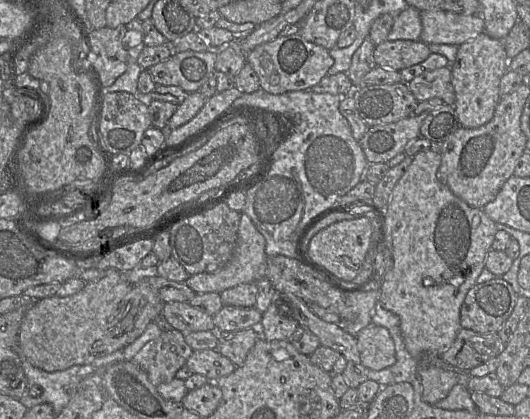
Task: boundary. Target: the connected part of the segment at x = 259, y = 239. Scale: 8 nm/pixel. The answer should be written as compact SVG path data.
M241 212L236 247L230 261L215 272L190 275L185 283L196 293L221 293L243 283L256 283L266 275L266 263L265 238L257 230L250 217L245 212Z

